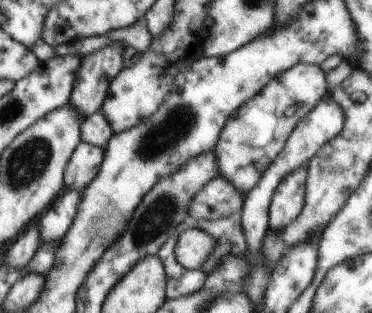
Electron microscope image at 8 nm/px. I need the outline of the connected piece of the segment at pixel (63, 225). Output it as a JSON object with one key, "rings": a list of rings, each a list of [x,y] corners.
{"rings":[[[65,189],[61,195],[54,200],[54,204],[41,214],[38,218],[38,234],[42,242],[50,244],[54,240],[62,240],[68,232],[78,204],[82,198],[82,191]]]}

